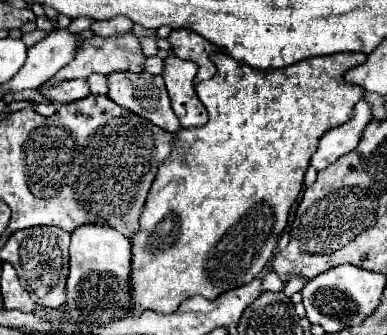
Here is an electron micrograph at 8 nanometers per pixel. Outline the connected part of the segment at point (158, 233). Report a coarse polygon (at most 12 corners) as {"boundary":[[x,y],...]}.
{"boundary":[[366,54],[196,86],[132,238],[134,314],[252,282]]}

